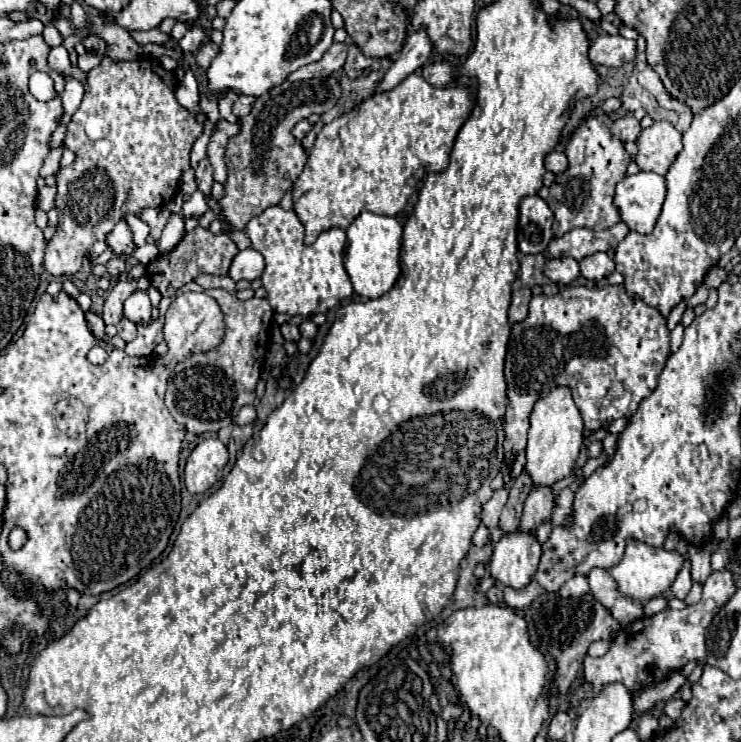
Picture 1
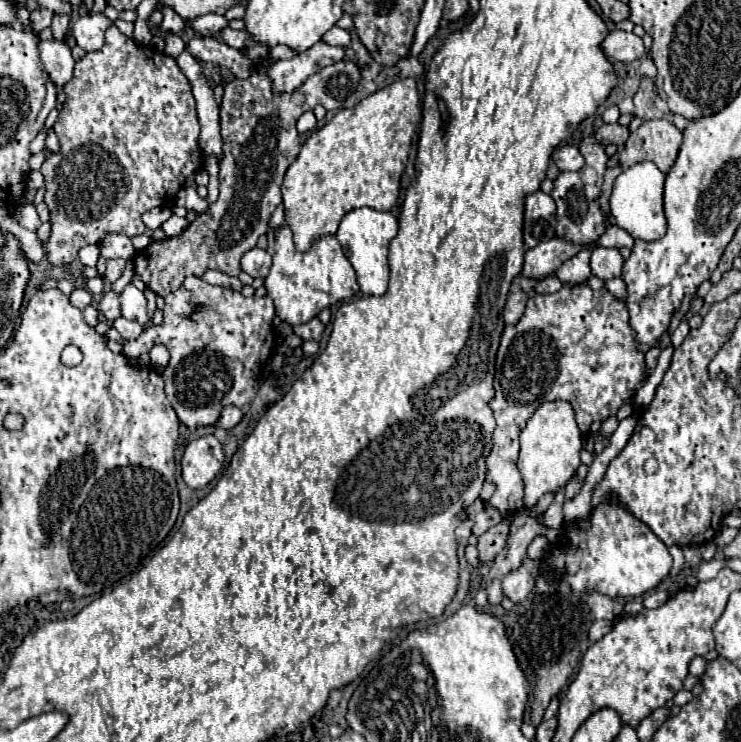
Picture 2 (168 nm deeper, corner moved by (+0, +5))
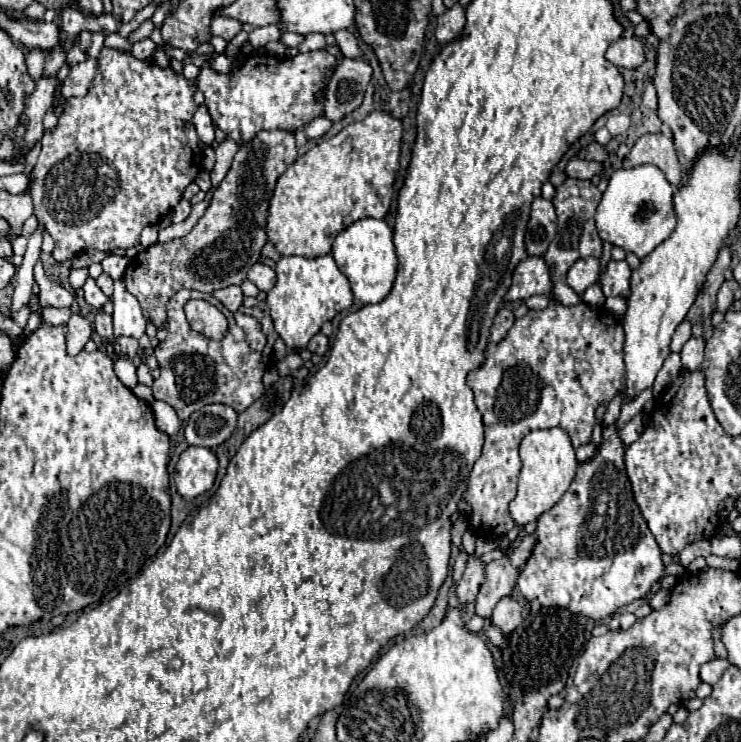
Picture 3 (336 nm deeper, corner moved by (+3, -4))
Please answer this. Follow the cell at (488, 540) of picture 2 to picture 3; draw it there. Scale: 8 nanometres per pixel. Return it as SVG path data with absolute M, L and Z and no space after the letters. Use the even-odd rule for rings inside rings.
M470 555L466 571L464 571L464 575L456 587L456 593L462 601L462 605L476 599L478 589L484 583L484 579L486 579L486 563L480 559L480 555Z

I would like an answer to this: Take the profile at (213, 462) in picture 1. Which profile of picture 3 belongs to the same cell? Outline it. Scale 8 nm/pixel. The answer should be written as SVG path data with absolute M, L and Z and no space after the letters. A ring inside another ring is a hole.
M188 447L176 463L176 489L184 499L194 499L212 489L218 471L218 461L208 447Z

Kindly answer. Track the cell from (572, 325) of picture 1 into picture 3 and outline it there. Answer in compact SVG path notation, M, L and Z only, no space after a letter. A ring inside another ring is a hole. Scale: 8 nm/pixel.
M552 301L546 309L528 311L522 319L516 319L506 339L488 345L484 367L474 371L474 377L470 377L474 403L484 417L486 431L482 455L472 467L470 485L464 493L464 499L472 505L470 527L476 537L498 539L516 525L514 519L510 517L508 505L516 497L516 483L522 467L518 457L518 445L522 437L526 437L526 433L530 433L532 429L562 427L570 435L574 449L590 443L596 407L608 405L616 395L626 391L622 347L624 347L624 331L620 321L612 319L610 311L606 311L604 307L590 307L582 301L570 307Z

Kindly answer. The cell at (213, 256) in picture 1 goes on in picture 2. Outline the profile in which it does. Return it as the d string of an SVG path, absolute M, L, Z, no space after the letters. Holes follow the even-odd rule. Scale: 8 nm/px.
M341 60L325 66L293 94L275 94L271 82L263 72L253 72L247 80L233 80L225 86L221 102L221 138L223 160L219 172L219 198L209 204L209 210L179 234L165 240L151 242L145 250L135 254L135 272L145 286L159 296L181 288L187 276L201 278L207 270L219 270L229 276L239 276L241 258L255 248L257 238L269 230L269 218L281 204L281 182L285 170L297 160L301 140L297 134L297 120L303 112L317 104L337 110L357 90L361 70L351 60Z

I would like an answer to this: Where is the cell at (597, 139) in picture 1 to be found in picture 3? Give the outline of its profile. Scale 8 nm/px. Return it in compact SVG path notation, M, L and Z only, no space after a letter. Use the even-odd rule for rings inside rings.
M566 179L562 185L556 187L556 195L552 199L558 215L558 233L554 241L550 243L548 251L544 253L546 263L550 265L550 273L554 277L554 289L552 297L556 301L562 301L562 305L576 305L580 301L580 295L576 295L568 285L566 285L566 271L576 259L582 257L602 257L602 239L596 231L594 225L594 213L596 207L602 199L602 193L598 191L592 181L578 181L578 179Z

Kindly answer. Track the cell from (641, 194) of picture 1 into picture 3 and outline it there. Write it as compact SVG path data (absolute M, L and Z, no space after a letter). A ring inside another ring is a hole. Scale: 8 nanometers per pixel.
M640 165L634 169L614 171L594 217L600 237L644 259L662 241L666 241L676 227L672 193L672 185L666 181L666 177L662 177L662 171L654 165Z

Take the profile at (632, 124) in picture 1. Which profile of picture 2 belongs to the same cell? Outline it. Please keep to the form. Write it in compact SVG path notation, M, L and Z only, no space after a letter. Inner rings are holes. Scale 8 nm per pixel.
M603 124L603 126L593 134L593 138L595 138L599 144L603 144L603 146L607 146L607 144L623 146L625 140L627 140L627 136L629 136L629 130L627 130L625 126L619 126L619 124Z

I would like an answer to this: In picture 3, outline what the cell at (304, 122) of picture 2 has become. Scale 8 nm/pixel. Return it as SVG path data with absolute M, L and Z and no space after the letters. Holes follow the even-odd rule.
M320 115L320 117L312 119L310 123L306 123L302 131L304 131L306 139L318 139L318 137L322 137L330 129L330 125L332 125L332 121L328 121L324 115Z

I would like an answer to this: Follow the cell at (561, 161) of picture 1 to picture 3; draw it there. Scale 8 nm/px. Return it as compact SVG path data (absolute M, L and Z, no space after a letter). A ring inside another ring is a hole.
M572 157L566 163L564 173L566 173L566 177L572 177L572 179L592 179L596 173L602 173L602 165L596 163L596 161L586 161L586 159Z

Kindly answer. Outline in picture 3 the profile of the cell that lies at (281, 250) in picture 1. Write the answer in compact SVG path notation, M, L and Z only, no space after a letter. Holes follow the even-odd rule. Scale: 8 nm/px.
M332 255L314 259L306 257L280 257L276 261L276 285L268 291L266 305L274 321L276 333L284 339L288 349L306 347L306 343L320 331L324 321L330 321L336 313L348 309L354 301L348 279L336 267Z

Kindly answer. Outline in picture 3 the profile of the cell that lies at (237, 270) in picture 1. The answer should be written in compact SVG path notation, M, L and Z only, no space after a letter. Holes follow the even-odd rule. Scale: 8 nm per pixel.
M254 263L248 269L248 281L252 281L260 291L270 291L274 287L274 277L276 273L264 263Z

